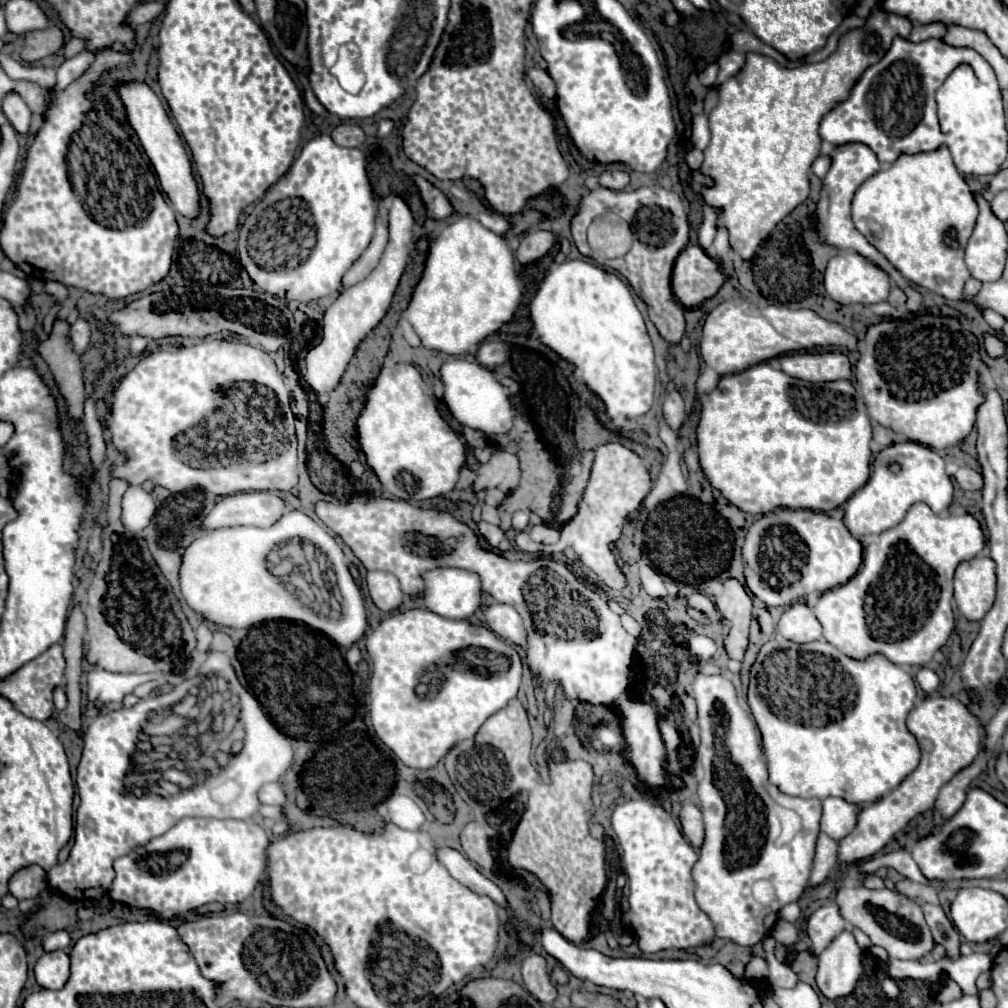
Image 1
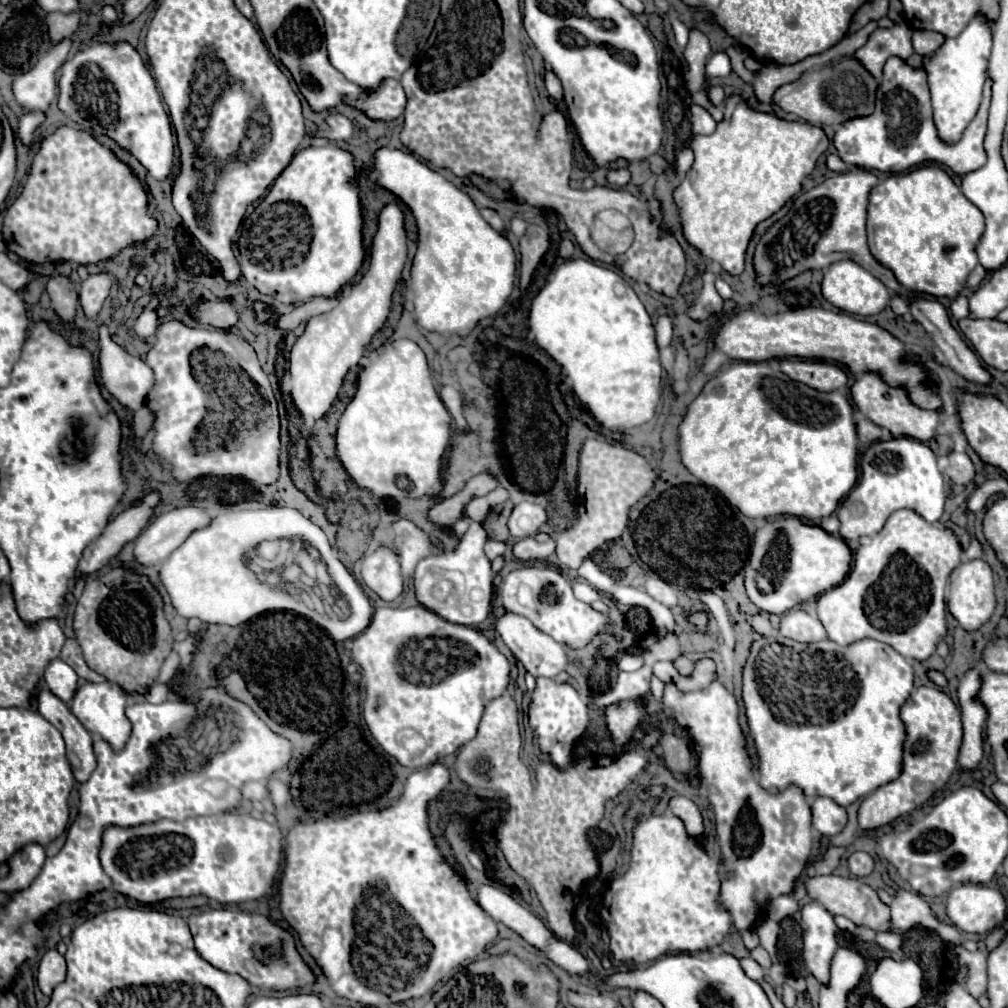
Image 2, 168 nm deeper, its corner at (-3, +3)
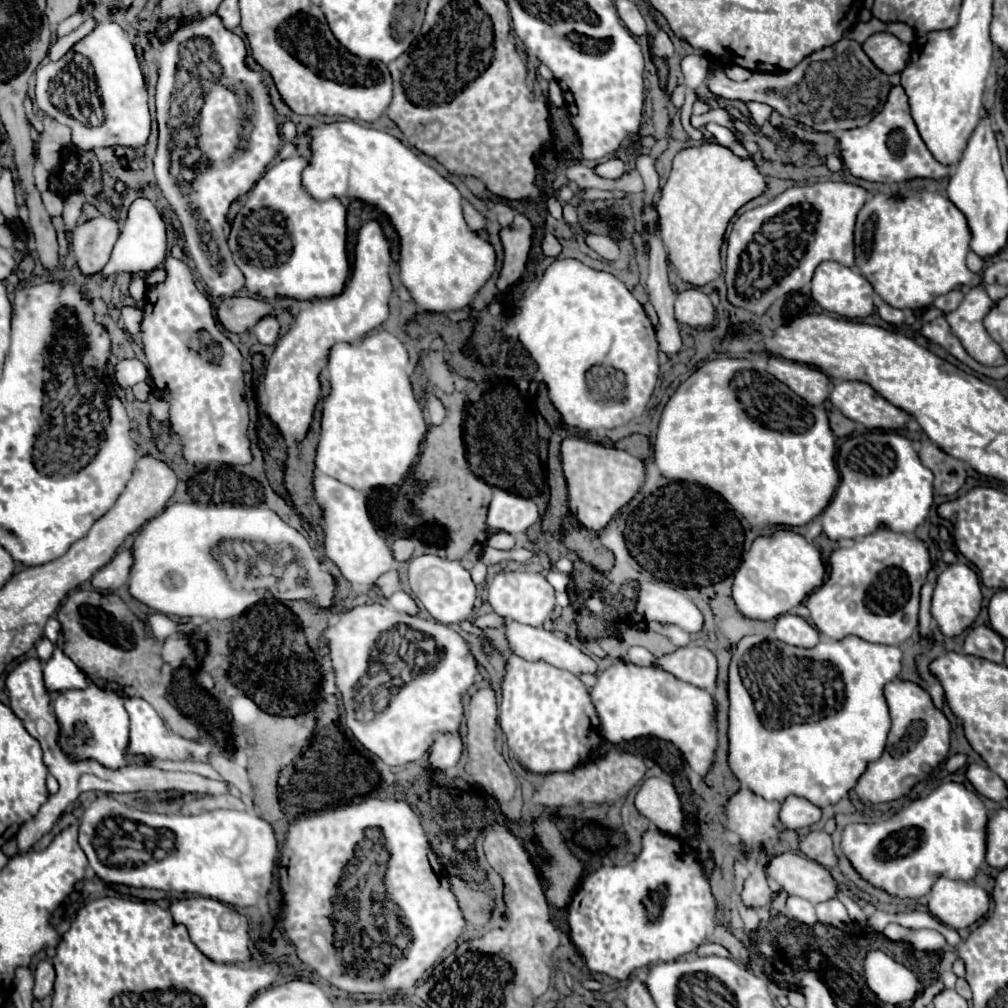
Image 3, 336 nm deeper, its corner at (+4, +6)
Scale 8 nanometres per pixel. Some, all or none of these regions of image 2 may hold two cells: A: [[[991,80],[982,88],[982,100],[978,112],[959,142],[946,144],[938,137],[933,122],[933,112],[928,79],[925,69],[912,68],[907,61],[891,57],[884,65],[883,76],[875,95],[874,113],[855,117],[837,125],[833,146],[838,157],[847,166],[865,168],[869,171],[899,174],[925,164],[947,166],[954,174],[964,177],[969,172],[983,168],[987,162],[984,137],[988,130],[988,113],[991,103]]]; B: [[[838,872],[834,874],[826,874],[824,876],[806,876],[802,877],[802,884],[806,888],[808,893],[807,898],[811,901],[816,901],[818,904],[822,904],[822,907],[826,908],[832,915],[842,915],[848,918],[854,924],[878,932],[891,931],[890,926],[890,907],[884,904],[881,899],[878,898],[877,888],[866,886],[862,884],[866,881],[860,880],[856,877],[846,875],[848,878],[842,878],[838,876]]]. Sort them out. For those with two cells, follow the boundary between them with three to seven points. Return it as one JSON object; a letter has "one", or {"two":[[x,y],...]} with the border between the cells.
{"A":"one","B":"one"}

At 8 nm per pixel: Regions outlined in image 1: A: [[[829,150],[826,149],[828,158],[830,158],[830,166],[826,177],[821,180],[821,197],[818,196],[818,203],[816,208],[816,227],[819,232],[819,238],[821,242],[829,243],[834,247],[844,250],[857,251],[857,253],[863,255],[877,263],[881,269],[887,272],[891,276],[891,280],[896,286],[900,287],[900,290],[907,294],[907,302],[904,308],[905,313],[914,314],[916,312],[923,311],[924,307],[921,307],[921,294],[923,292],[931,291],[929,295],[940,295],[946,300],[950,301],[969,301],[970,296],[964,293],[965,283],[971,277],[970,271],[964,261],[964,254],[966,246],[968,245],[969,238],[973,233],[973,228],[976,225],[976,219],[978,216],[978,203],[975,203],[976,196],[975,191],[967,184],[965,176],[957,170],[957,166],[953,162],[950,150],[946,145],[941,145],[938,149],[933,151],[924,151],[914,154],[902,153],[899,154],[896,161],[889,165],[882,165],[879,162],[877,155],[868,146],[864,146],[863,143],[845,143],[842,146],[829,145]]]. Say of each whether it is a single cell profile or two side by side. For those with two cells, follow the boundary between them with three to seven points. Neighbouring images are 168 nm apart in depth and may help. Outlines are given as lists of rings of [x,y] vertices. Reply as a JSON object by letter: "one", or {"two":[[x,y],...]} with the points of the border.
{"A":{"two":[[883,166],[854,191],[850,202],[851,220],[864,238],[904,278],[923,291]]}}

